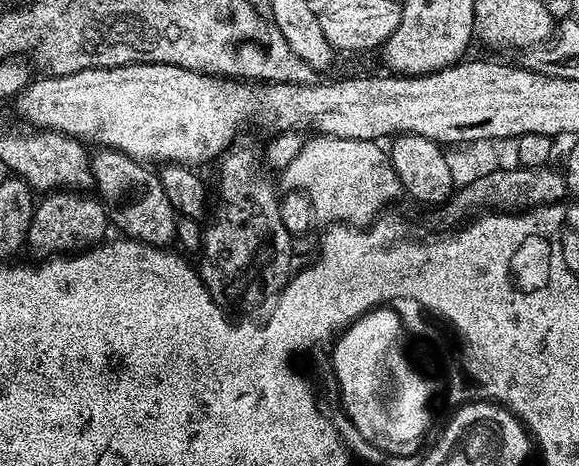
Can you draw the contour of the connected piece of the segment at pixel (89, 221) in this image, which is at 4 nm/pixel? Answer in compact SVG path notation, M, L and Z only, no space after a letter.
M54 189L36 201L33 220L29 224L26 245L40 250L43 256L66 256L72 252L100 245L108 237L107 209L98 197L74 189Z

